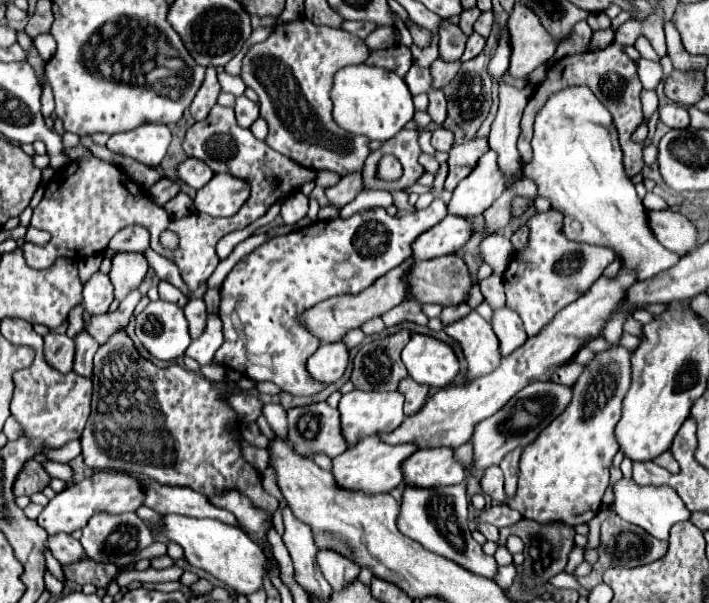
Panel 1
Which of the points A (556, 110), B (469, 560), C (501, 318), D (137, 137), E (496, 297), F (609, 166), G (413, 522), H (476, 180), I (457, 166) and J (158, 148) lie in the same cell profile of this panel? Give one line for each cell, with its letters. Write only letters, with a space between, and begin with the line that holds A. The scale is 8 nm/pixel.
A F
B G
C
D J
E
H
I

